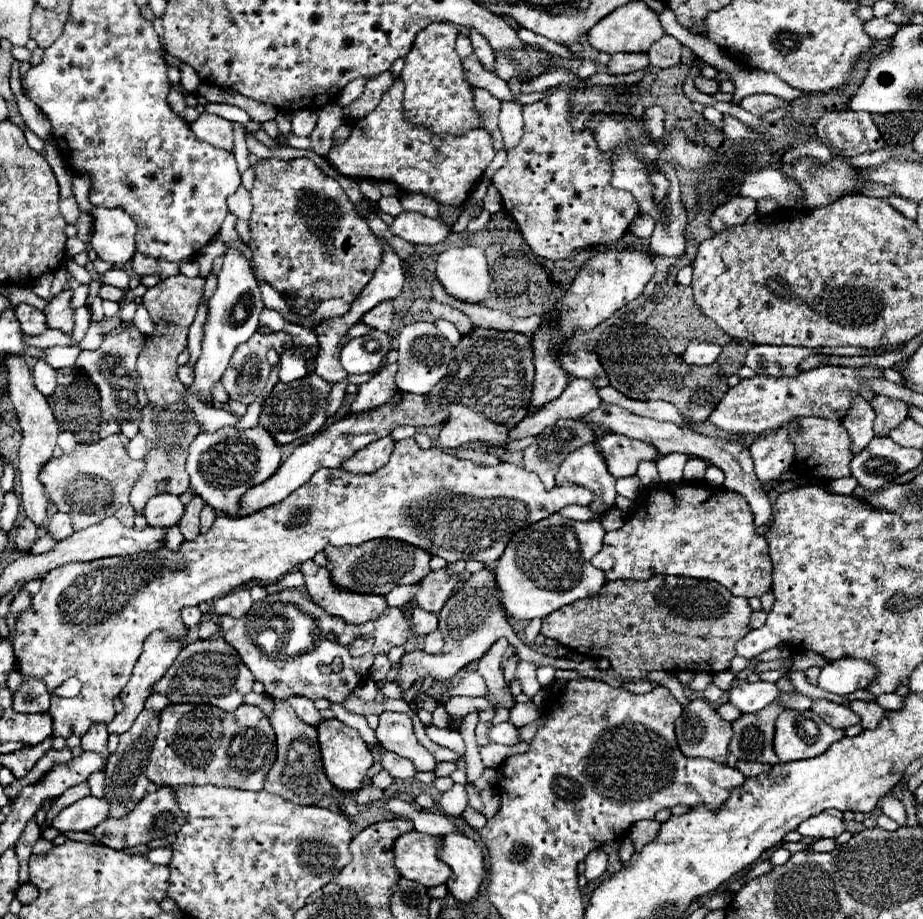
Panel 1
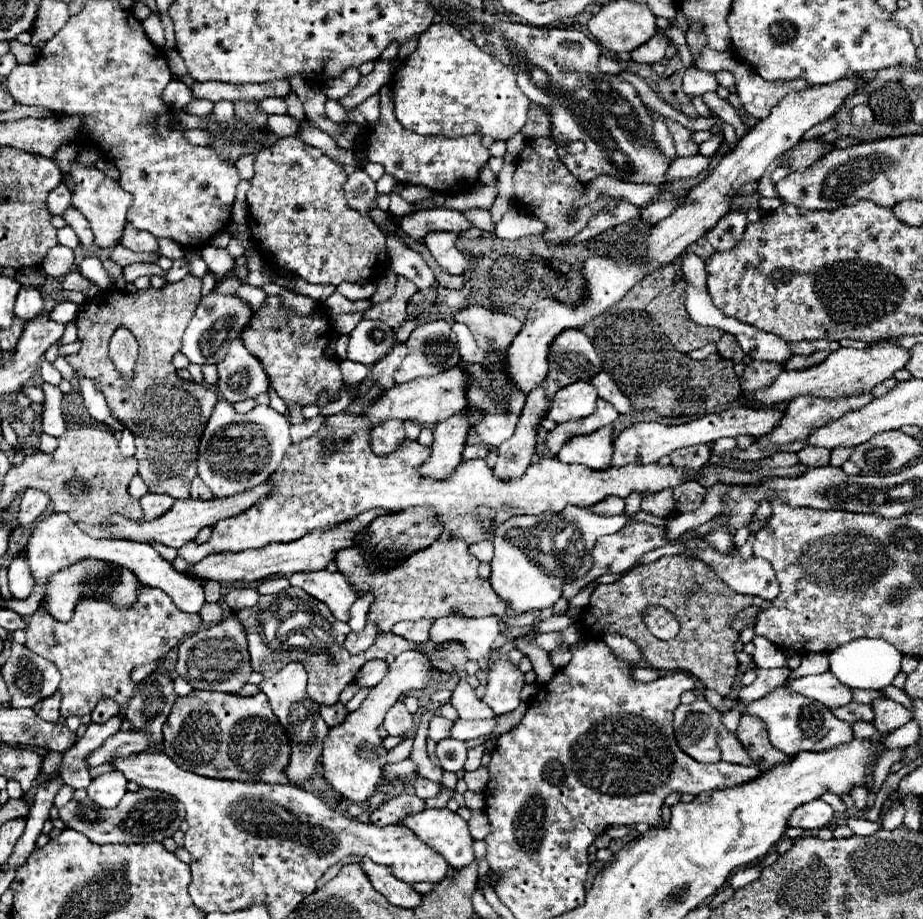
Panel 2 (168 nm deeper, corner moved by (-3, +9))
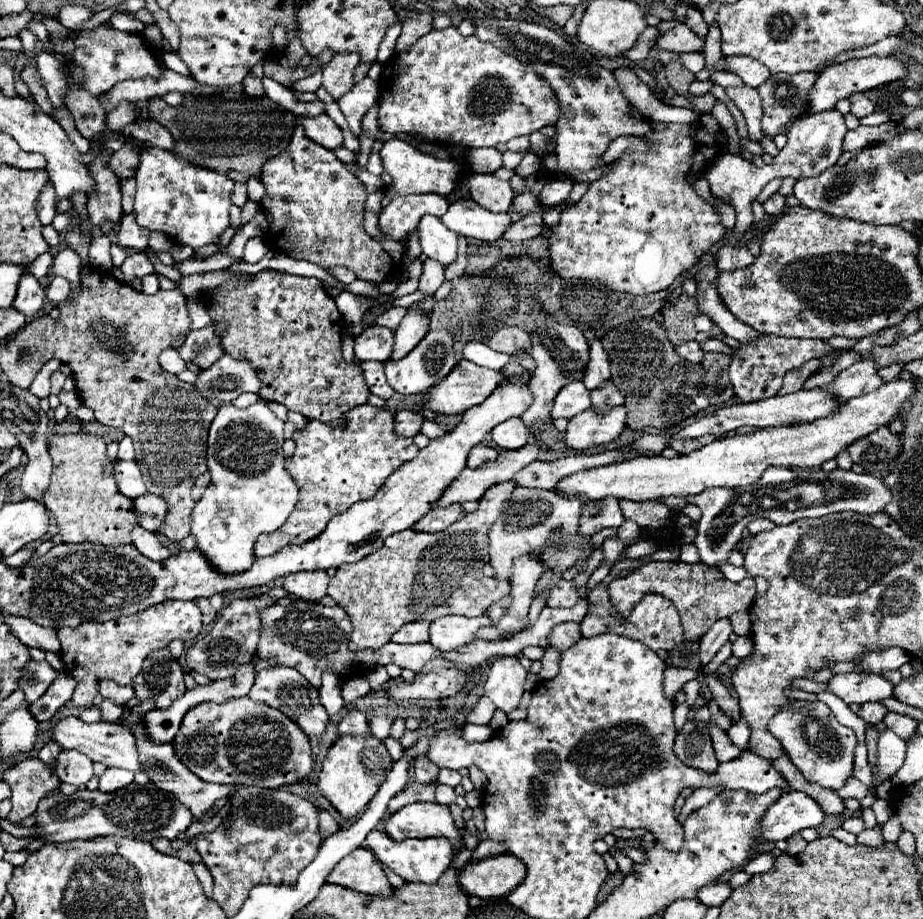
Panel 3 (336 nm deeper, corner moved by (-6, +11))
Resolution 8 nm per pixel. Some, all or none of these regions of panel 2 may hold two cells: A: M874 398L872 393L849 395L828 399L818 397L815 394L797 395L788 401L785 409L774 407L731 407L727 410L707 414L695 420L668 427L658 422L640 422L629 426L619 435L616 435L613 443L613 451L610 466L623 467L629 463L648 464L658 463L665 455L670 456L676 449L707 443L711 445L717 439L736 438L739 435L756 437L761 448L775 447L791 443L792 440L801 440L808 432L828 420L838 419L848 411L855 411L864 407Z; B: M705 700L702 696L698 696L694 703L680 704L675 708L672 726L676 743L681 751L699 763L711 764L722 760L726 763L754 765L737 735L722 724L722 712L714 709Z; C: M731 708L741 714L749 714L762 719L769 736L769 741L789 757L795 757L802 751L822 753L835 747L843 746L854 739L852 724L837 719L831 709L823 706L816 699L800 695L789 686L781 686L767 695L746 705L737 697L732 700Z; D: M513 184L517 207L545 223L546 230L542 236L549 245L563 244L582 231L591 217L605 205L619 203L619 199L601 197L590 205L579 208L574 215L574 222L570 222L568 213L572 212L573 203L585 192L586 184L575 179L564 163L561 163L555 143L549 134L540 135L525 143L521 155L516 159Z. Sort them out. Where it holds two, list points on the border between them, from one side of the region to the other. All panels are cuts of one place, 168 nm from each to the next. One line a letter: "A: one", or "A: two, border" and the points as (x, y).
A: two, border (784, 409), (784, 414), (780, 421), (769, 432), (756, 438)
B: two, border (722, 724), (716, 729), (715, 736), (721, 759)
C: one
D: one

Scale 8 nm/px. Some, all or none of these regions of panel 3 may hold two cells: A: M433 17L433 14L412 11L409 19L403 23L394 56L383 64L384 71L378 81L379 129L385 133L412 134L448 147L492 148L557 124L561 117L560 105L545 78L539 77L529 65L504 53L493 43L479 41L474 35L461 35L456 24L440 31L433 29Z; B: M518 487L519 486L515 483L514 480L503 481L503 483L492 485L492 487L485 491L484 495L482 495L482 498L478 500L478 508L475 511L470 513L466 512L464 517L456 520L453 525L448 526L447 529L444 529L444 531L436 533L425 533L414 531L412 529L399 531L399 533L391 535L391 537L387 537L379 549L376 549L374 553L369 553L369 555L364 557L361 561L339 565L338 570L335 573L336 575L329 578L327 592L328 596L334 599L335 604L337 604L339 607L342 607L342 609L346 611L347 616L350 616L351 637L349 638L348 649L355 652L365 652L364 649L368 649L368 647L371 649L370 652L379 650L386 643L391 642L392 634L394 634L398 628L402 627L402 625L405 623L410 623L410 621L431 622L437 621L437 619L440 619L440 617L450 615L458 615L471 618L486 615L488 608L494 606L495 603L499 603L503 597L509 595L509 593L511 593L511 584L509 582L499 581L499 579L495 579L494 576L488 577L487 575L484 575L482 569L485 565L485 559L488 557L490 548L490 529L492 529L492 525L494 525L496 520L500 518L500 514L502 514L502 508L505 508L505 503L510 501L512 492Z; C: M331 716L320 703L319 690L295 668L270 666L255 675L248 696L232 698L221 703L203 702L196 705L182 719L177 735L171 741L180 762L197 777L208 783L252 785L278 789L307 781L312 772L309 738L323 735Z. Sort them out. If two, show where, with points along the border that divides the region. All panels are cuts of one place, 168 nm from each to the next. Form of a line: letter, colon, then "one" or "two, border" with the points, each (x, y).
A: two, border (432, 29), (420, 36), (408, 49), (395, 54)
B: one
C: two, border (247, 696), (260, 702), (266, 702), (283, 712), (308, 738)

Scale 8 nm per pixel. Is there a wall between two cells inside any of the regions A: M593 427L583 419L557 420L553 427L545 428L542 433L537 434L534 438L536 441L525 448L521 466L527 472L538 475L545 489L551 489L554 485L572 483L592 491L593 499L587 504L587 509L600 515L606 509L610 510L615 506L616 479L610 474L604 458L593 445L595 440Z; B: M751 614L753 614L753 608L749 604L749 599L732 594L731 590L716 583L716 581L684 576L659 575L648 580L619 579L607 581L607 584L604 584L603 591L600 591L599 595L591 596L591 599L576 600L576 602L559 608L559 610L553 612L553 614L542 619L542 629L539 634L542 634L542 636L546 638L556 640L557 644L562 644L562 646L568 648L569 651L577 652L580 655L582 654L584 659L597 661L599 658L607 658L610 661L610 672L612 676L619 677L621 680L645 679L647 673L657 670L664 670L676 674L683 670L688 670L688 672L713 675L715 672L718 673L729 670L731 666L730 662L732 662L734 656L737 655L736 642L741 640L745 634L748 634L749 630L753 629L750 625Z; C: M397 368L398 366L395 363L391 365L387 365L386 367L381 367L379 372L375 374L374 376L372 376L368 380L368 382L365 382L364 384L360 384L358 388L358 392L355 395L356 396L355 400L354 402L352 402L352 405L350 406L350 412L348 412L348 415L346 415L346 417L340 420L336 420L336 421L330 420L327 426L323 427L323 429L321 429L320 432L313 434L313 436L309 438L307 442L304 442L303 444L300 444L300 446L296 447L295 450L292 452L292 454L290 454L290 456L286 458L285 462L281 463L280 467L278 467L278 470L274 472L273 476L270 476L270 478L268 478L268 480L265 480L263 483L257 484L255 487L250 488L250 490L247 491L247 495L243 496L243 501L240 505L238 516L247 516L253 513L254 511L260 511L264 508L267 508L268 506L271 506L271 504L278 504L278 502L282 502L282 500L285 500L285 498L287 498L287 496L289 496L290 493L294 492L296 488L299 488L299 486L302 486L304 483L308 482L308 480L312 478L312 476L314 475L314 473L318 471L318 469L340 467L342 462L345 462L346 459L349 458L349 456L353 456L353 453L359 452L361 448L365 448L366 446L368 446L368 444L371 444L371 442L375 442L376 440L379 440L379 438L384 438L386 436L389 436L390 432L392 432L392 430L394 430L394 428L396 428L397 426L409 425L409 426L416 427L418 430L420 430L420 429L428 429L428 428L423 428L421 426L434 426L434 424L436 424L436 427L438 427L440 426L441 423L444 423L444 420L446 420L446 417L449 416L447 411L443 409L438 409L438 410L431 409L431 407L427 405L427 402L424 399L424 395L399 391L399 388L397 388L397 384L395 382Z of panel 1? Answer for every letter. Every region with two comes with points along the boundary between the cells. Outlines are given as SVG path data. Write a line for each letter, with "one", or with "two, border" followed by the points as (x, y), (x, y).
A: two, border (592, 443), (578, 447), (563, 461), (554, 475), (555, 484)
B: one
C: two, border (398, 390), (382, 405), (370, 411), (348, 415)

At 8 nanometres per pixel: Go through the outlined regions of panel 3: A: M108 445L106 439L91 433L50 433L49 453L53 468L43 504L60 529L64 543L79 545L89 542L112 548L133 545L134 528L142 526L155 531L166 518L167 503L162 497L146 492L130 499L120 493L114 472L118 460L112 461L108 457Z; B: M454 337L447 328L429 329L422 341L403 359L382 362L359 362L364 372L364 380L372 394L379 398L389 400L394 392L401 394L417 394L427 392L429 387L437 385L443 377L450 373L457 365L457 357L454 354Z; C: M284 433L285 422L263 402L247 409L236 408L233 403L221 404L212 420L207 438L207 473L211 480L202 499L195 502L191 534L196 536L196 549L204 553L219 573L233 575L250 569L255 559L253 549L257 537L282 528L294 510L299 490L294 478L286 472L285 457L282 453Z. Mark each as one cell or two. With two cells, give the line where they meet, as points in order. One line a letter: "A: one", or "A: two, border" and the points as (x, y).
A: two, border (133, 499), (133, 508), (138, 514), (139, 525)
B: two, border (384, 364), (386, 381), (395, 391)
C: one

